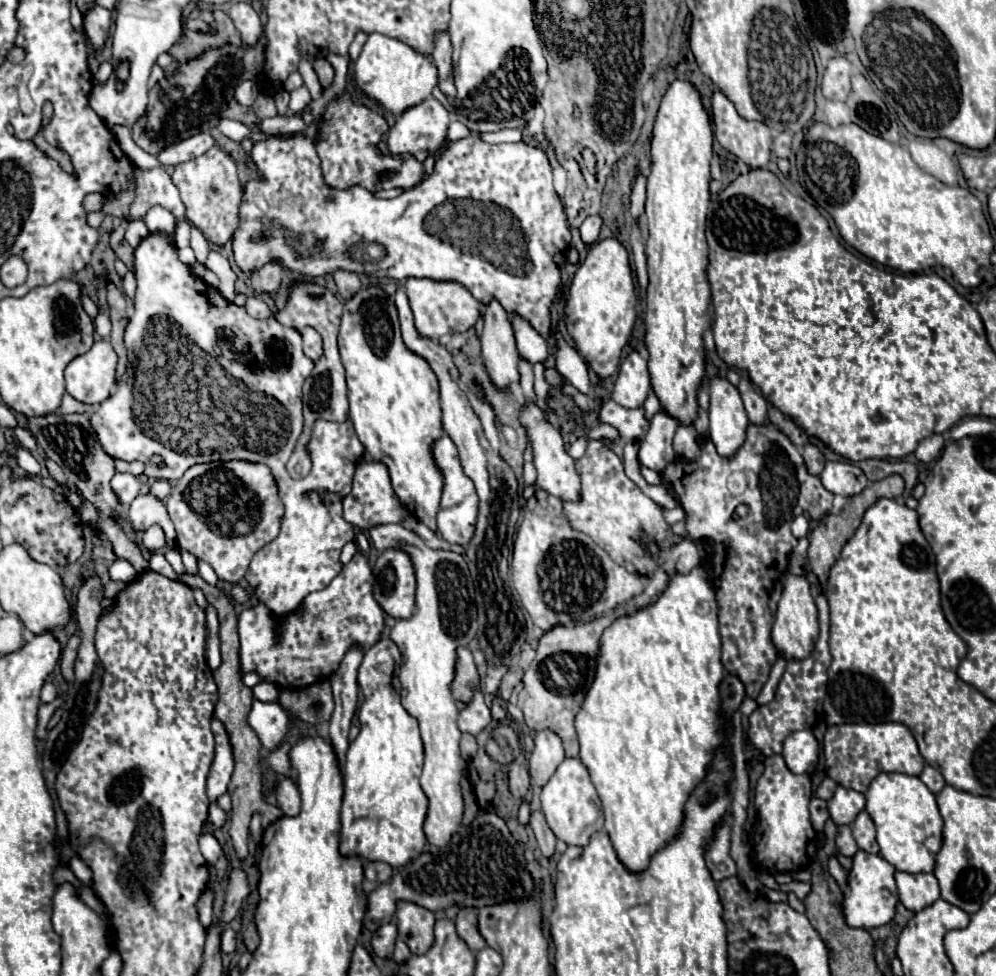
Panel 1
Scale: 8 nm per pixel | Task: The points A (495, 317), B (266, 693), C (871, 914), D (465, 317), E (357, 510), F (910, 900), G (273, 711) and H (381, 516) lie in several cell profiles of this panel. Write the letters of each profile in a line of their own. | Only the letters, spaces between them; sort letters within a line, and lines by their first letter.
A
B
C
D
E H
F
G

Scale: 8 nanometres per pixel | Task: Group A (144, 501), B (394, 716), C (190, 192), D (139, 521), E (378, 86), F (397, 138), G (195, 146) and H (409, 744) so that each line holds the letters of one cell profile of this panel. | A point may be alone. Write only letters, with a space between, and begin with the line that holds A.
A D
B H
C
E
F
G

